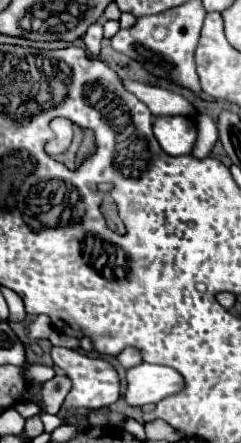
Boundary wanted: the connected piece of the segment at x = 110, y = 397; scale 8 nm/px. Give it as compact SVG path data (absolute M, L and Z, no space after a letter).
M53 347L51 349L51 359L73 381L73 389L71 389L63 409L81 409L81 407L85 407L85 409L101 409L101 407L113 405L119 399L119 377L117 377L115 369L107 361L91 359L87 355L81 355L77 351L65 349L65 347Z

